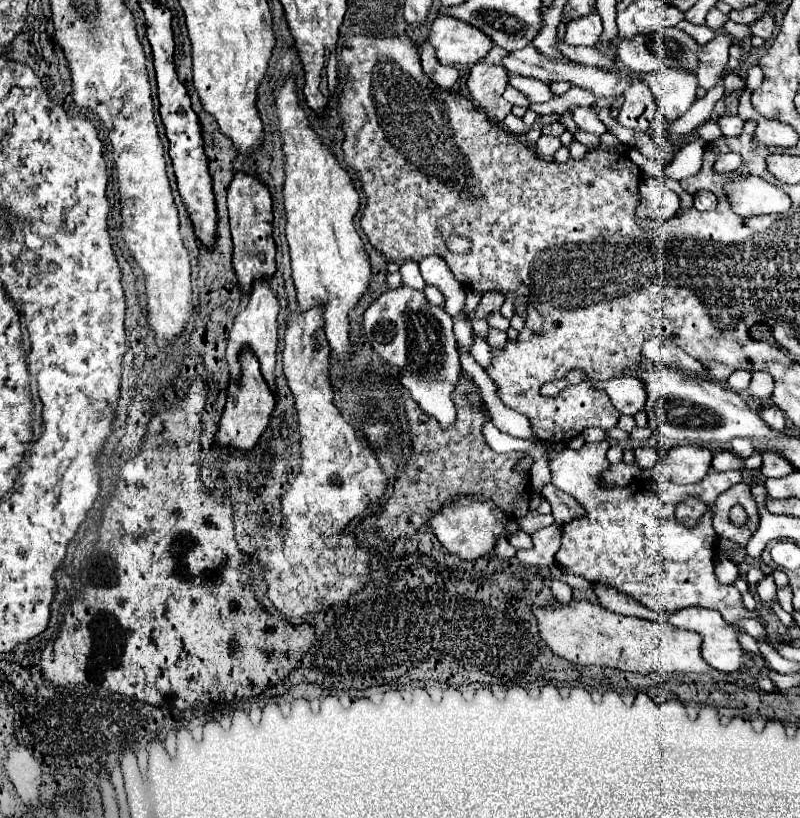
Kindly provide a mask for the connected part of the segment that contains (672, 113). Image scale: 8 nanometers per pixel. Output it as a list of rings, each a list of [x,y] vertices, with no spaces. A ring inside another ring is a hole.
[[[664,69],[648,73],[642,79],[650,85],[658,103],[658,111],[668,123],[682,117],[696,101],[698,83],[696,73],[692,71]]]

